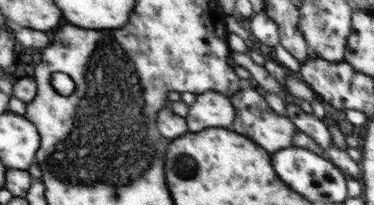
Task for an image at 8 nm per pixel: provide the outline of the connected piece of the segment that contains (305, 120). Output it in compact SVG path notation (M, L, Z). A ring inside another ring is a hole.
M288 103L284 107L288 113L288 119L291 120L296 129L310 137L321 149L326 150L330 147L330 133L326 130L327 121L305 113L296 104Z

